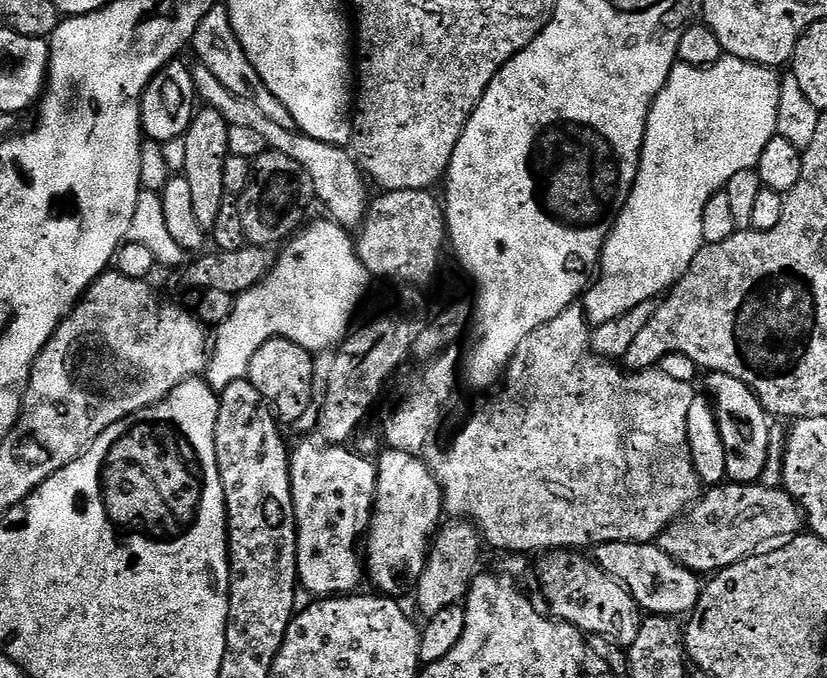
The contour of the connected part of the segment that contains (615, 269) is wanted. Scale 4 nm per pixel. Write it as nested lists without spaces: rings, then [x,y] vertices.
[[[727,54],[718,62],[714,62],[705,68],[695,68],[689,64],[679,62],[673,66],[666,86],[662,86],[662,90],[658,94],[658,98],[648,115],[646,134],[642,142],[640,165],[638,166],[636,181],[632,187],[632,193],[626,202],[626,206],[620,211],[620,217],[617,218],[616,225],[612,228],[611,234],[606,238],[604,249],[600,255],[598,275],[582,297],[582,307],[584,315],[588,318],[589,325],[597,326],[612,322],[616,318],[621,318],[627,311],[634,309],[634,307],[663,297],[671,292],[673,286],[680,283],[680,279],[686,274],[690,262],[694,262],[694,258],[705,245],[702,238],[702,210],[706,210],[706,202],[710,202],[710,198],[715,192],[727,189],[730,178],[734,178],[734,174],[739,174],[741,170],[756,168],[760,163],[762,150],[766,150],[766,142],[770,142],[778,134],[776,127],[778,126],[781,77],[779,75],[775,76],[772,72],[775,71],[771,67],[755,64],[754,62],[746,62],[742,58]]]

